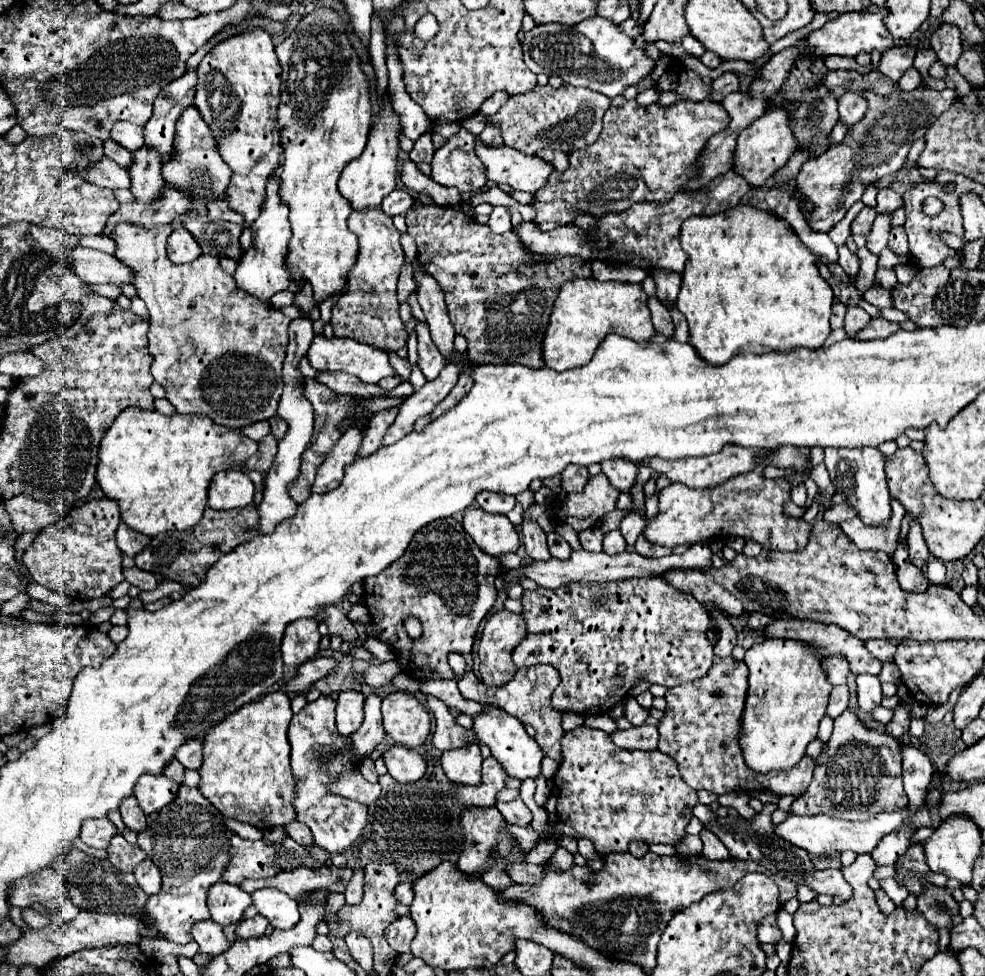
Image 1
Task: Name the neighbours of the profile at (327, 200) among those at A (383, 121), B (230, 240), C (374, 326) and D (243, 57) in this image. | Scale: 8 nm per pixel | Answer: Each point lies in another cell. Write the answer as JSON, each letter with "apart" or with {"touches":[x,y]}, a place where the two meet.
{"A":{"touches":[346,164]},"B":"apart","C":{"touches":[357,244]},"D":{"touches":[277,109]}}

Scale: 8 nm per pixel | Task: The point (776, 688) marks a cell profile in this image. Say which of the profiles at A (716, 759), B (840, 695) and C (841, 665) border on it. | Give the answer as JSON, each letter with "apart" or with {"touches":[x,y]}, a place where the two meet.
{"A":{"touches":[740,733]},"B":{"touches":[828,700]},"C":{"touches":[827,673]}}

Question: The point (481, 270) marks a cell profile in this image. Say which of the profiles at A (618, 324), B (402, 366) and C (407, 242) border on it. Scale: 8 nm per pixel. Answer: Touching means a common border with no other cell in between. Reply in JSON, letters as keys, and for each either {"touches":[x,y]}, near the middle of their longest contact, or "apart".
{"A":{"touches":[552,311]},"B":"apart","C":{"touches":[415,242]}}

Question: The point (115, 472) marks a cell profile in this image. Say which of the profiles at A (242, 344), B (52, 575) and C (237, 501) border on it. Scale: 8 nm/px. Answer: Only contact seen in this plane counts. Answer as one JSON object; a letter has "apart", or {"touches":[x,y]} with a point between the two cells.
{"A":{"touches":[209,417]},"B":{"touches":[118,505]},"C":{"touches":[212,479]}}

